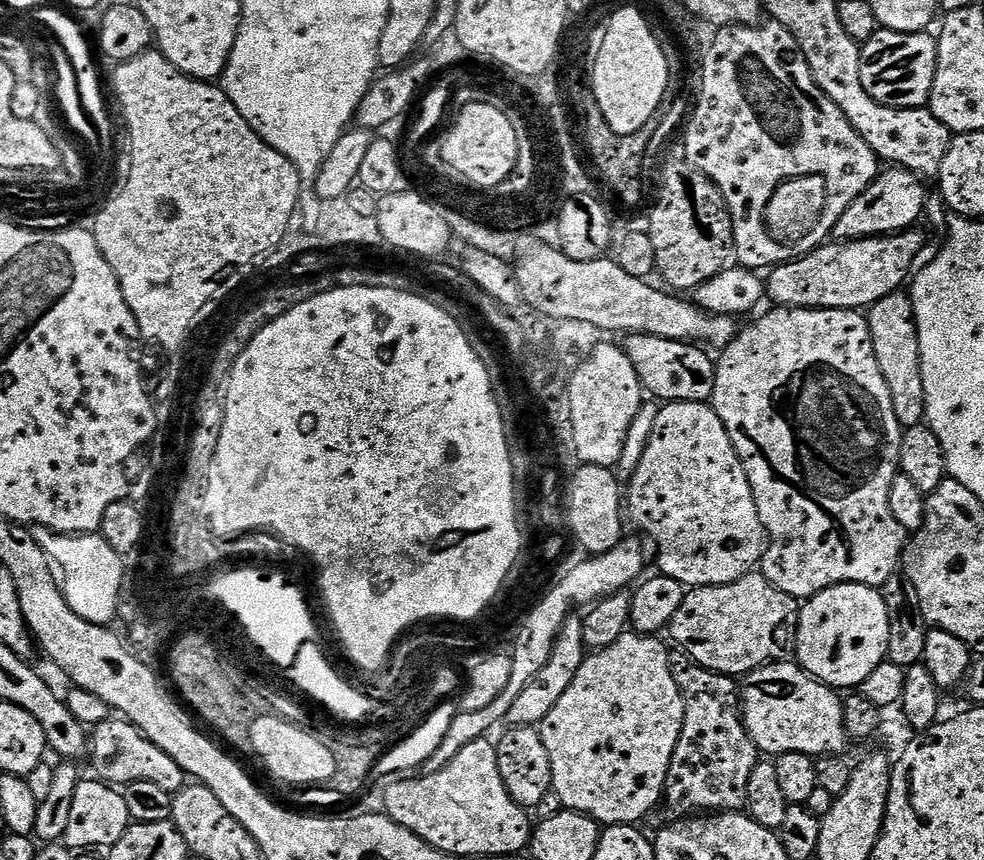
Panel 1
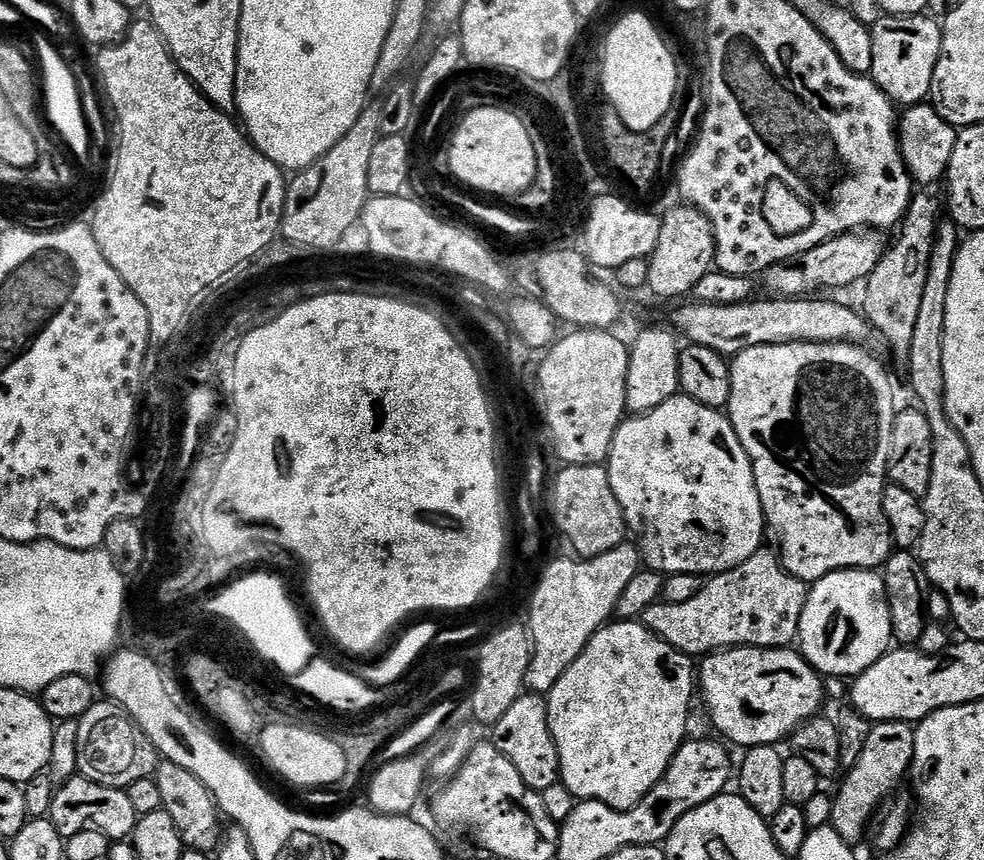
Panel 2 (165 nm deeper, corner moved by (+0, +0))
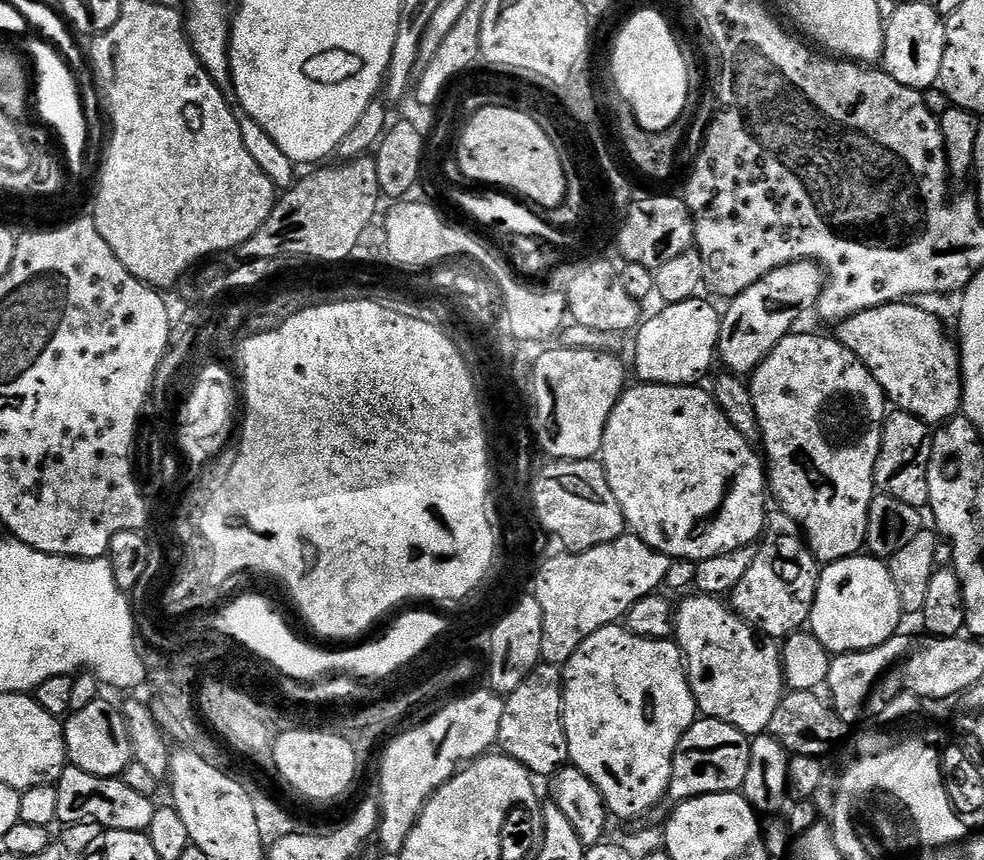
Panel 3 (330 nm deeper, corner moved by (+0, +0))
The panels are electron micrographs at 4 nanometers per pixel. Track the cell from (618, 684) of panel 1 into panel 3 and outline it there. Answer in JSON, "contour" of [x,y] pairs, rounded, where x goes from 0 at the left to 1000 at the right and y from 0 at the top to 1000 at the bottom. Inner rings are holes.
{"contour":[[[629,724],[618,726],[612,733],[604,733],[604,737],[600,737],[600,742],[596,742],[591,751],[583,756],[581,764],[571,774],[571,790],[573,792],[573,848],[580,892],[591,895],[591,900],[596,900],[596,905],[600,905],[604,914],[608,914],[608,923],[612,923],[614,936],[618,938],[619,945],[625,952],[627,949],[630,953],[646,953],[649,949],[657,948],[671,929],[674,931],[678,927],[687,869],[693,853],[697,853],[699,845],[709,835],[707,813],[699,795],[699,778],[695,774],[695,759],[692,758],[690,749],[683,742],[678,744],[652,742],[645,740],[643,735],[638,734],[637,729]]]}

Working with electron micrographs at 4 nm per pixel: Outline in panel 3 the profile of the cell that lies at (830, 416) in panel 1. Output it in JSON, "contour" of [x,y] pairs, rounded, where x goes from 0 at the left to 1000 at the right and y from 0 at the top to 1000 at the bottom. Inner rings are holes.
{"contour":[[[810,385],[802,388],[787,402],[787,407],[776,420],[765,430],[762,438],[764,466],[766,467],[766,481],[770,481],[770,495],[772,497],[772,512],[776,516],[775,529],[778,531],[778,563],[789,576],[792,594],[803,598],[817,619],[817,627],[821,629],[821,640],[829,648],[830,652],[837,656],[847,656],[849,651],[859,651],[865,647],[879,641],[882,627],[882,603],[884,602],[884,588],[887,577],[891,576],[890,557],[888,547],[892,537],[892,523],[896,519],[896,500],[898,499],[898,485],[900,483],[900,462],[892,444],[880,430],[880,426],[867,412],[863,405],[853,395],[841,391],[820,391],[819,387]]]}

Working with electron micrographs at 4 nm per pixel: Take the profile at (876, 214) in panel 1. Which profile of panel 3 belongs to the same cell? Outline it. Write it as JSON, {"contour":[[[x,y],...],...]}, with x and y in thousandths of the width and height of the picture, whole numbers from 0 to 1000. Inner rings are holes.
{"contour":[[[809,302],[791,314],[783,314],[783,319],[778,319],[774,323],[770,323],[770,328],[758,333],[758,337],[754,337],[754,342],[743,345],[739,350],[740,359],[737,357],[732,369],[731,422],[736,422],[735,427],[746,434],[747,437],[763,438],[765,430],[784,412],[787,402],[791,402],[791,398],[795,398],[795,393],[810,380],[810,378],[808,379],[809,371],[816,365],[817,358],[828,359],[829,353],[833,350],[838,324],[839,317],[829,303]]]}

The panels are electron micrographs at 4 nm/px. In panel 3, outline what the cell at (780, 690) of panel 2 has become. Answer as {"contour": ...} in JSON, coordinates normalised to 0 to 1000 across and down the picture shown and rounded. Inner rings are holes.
{"contour":[[[699,691],[695,694],[696,698],[685,707],[685,743],[695,759],[699,795],[707,813],[708,824],[718,836],[738,840],[762,858],[779,852],[783,835],[787,835],[787,826],[791,826],[791,816],[799,803],[797,780],[793,773],[793,753],[773,742],[768,731],[759,726],[735,697],[714,691]]]}

